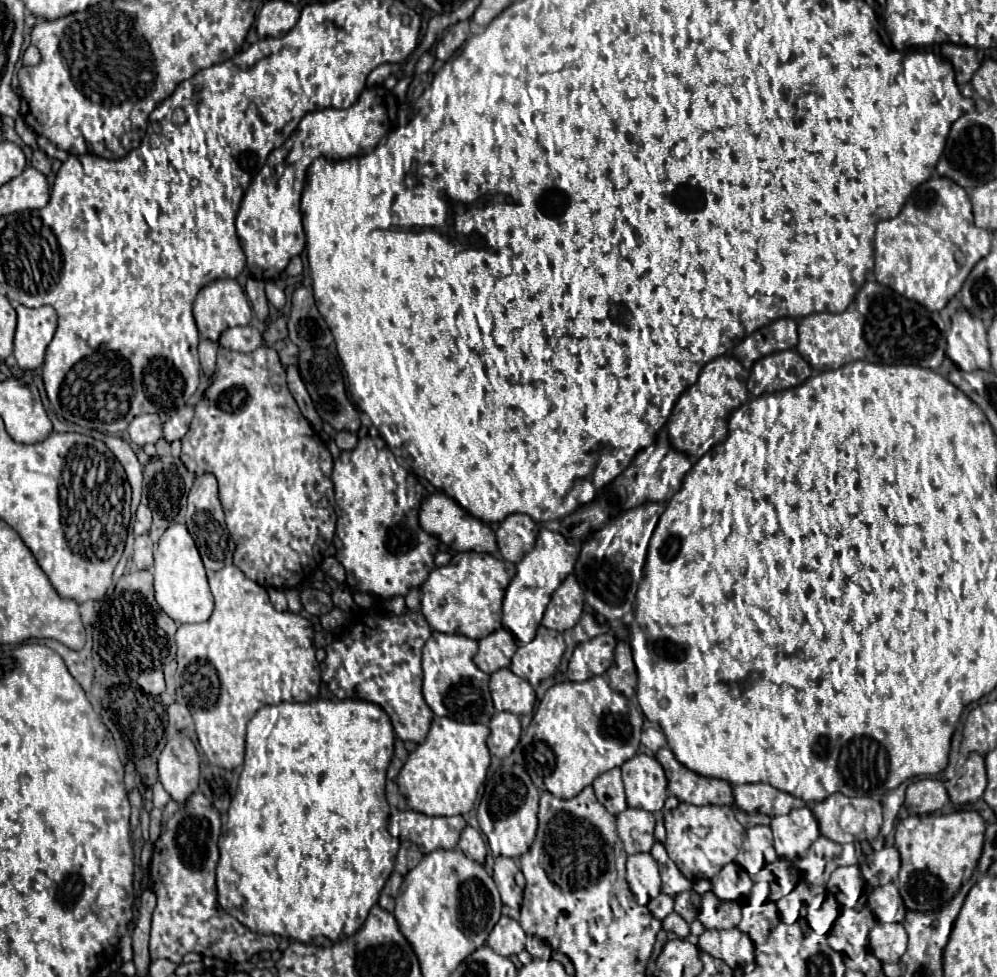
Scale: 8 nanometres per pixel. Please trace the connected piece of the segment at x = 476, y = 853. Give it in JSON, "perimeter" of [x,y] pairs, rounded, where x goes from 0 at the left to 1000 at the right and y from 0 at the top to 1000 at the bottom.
{"perimeter":[[[468,846],[464,853],[462,853],[462,859],[460,859],[460,869],[470,877],[474,879],[476,883],[480,885],[486,885],[486,875],[488,875],[488,863],[484,859],[484,855],[474,849],[474,846]]]}

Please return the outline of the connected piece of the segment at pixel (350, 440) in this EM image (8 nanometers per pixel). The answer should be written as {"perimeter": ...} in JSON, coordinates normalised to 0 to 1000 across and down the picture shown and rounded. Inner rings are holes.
{"perimeter":[[[340,441],[336,445],[336,453],[340,460],[344,462],[352,462],[356,455],[358,455],[358,445],[356,443],[350,443],[350,441]]]}

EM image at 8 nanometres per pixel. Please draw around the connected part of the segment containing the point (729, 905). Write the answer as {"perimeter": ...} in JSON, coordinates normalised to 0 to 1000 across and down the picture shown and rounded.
{"perimeter":[[[711,912],[703,918],[701,943],[707,951],[735,951],[743,943],[743,928],[737,922],[723,922]]]}

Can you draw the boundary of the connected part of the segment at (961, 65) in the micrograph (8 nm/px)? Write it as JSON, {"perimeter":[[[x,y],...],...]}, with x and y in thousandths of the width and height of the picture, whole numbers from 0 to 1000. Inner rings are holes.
{"perimeter":[[[948,44],[948,46],[944,46],[944,54],[954,62],[962,89],[972,85],[976,75],[982,71],[982,60],[980,60],[980,50],[978,48]]]}

